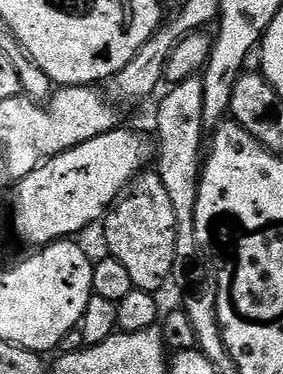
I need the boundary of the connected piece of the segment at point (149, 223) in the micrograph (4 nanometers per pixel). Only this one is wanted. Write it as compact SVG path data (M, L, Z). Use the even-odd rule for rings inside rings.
M145 171L132 182L126 195L121 196L116 202L114 208L103 218L104 241L108 244L107 252L122 267L126 267L126 272L130 275L133 289L141 289L153 295L159 294L159 289L167 282L169 283L172 276L172 268L175 261L175 213L174 206L170 203L169 192L162 183L156 171Z

